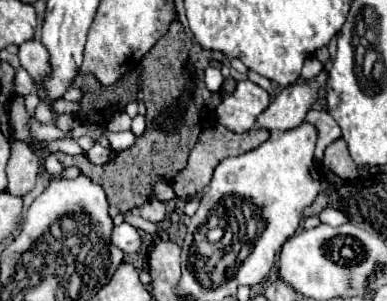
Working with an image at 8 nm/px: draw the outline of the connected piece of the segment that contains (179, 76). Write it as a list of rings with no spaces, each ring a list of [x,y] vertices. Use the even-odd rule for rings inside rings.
[[[175,19],[167,35],[159,39],[155,47],[141,59],[143,67],[141,91],[147,109],[145,113],[147,129],[137,139],[137,143],[117,153],[105,165],[93,165],[85,155],[55,153],[55,157],[61,161],[63,167],[75,165],[93,183],[103,187],[111,215],[121,213],[121,187],[123,187],[123,213],[125,213],[153,199],[153,185],[159,181],[171,183],[175,175],[187,165],[187,157],[201,133],[201,115],[195,105],[195,93],[199,91],[199,87],[203,87],[205,91],[203,71],[209,67],[209,55],[211,55],[209,51],[201,49],[199,43],[193,43],[185,35],[181,23]]]

